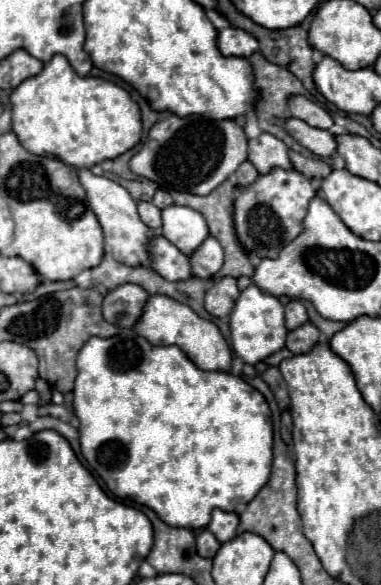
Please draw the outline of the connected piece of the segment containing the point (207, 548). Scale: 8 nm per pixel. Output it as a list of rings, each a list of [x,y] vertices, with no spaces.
[[[203,530],[199,536],[197,536],[197,552],[205,558],[213,558],[217,554],[217,548],[221,548],[221,542],[209,532],[209,530]]]

